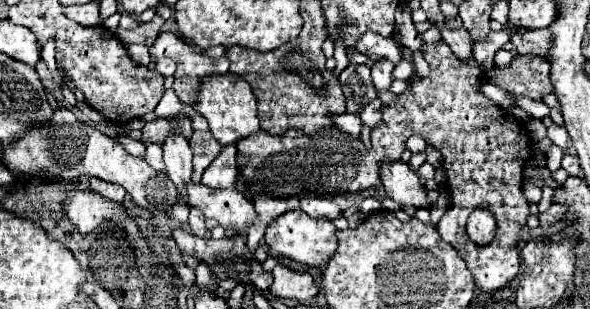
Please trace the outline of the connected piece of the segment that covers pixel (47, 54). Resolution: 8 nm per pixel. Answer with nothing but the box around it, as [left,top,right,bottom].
[41,39,61,85]

